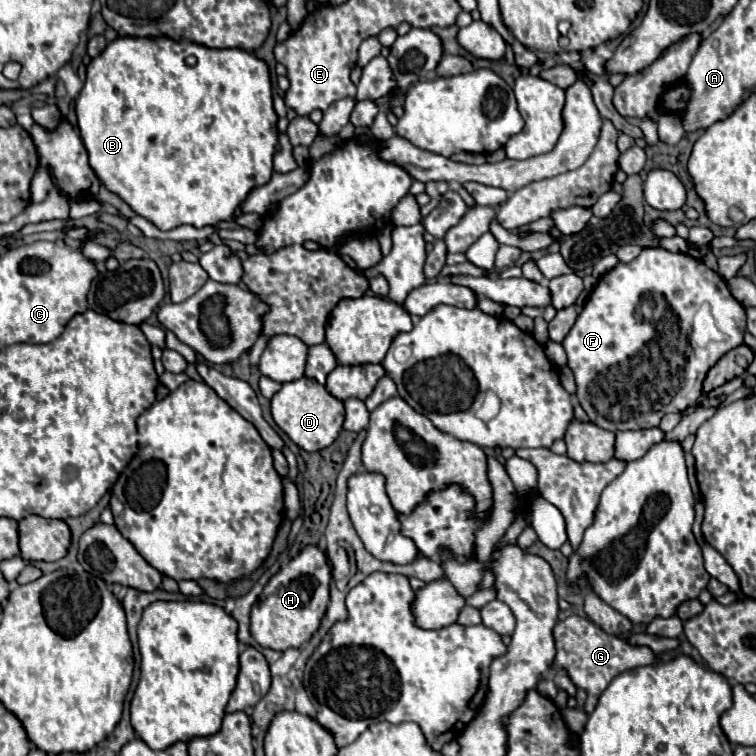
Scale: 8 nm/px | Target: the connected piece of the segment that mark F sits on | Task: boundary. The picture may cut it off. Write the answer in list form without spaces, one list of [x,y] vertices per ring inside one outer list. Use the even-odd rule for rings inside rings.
[[[646,247],[634,261],[618,263],[614,269],[610,269],[598,279],[594,291],[590,293],[582,313],[578,315],[572,331],[566,335],[562,345],[568,355],[568,367],[576,377],[578,387],[576,397],[582,409],[588,413],[590,421],[608,431],[628,431],[628,429],[658,427],[660,419],[666,413],[674,413],[692,405],[700,395],[700,387],[708,369],[716,365],[716,361],[730,349],[744,345],[744,333],[746,333],[746,311],[732,297],[726,281],[718,273],[714,273],[710,267],[706,267],[704,261],[694,259],[688,253],[670,253],[662,247]],[[640,299],[642,299],[642,311],[646,311],[646,315],[652,313],[652,317],[656,317],[658,321],[660,331],[658,337],[656,327],[652,327],[652,323],[644,323],[644,319],[636,315],[636,311],[640,311]],[[674,315],[676,319],[693,319],[689,330],[674,325]]]

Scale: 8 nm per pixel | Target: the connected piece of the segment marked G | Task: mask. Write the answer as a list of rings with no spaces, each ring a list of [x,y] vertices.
[[[570,615],[564,621],[558,621],[554,627],[554,639],[556,639],[556,667],[566,667],[570,679],[574,681],[576,687],[586,689],[588,699],[584,705],[584,713],[592,713],[598,697],[602,695],[602,691],[610,685],[610,681],[634,667],[640,665],[650,665],[654,663],[654,653],[648,651],[648,647],[632,647],[628,643],[624,643],[624,639],[608,635],[606,631],[602,631],[598,625],[594,625],[590,619],[586,617],[574,617]]]

